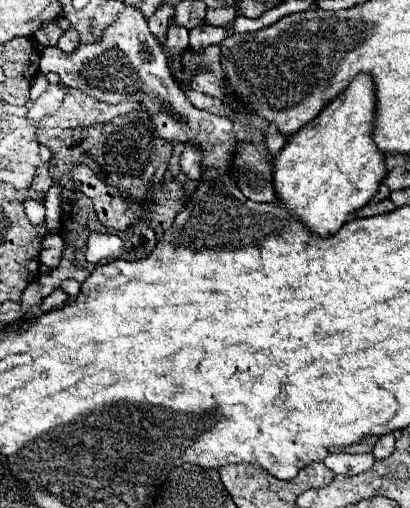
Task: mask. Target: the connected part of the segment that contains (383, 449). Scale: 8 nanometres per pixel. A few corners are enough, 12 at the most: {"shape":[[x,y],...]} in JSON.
{"shape":[[394,434],[378,438],[372,454],[384,460],[394,452]]}

